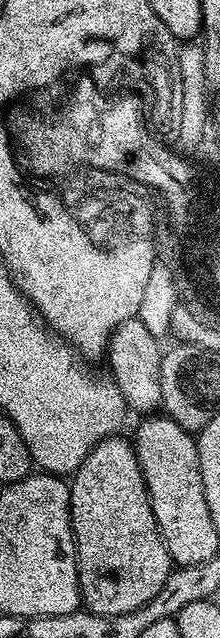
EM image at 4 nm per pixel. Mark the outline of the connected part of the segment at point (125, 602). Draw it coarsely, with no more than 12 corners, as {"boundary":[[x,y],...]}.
{"boundary":[[135,447],[70,479],[81,602],[137,612],[170,576]]}

